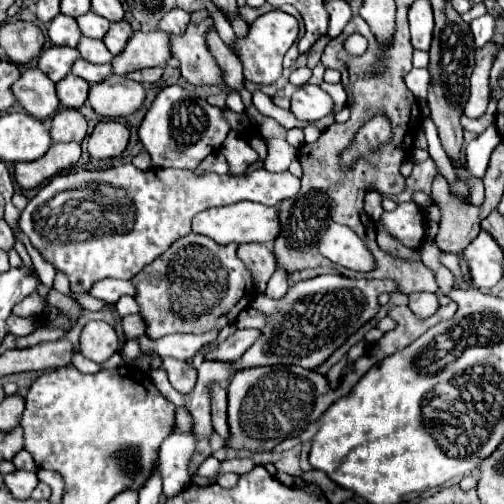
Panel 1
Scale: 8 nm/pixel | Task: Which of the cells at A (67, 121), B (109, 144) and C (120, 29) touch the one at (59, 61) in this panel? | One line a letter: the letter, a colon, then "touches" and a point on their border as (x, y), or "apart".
A: apart
B: apart
C: apart

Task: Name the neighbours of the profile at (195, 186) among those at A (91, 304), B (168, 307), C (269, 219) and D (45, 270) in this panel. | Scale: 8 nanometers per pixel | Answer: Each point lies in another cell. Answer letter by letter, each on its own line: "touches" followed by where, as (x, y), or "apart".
A: touches (80, 294)
B: touches (159, 255)
C: touches (227, 205)
D: touches (36, 249)

